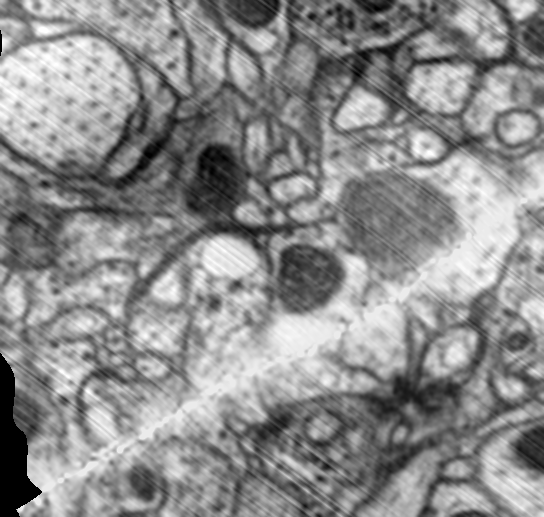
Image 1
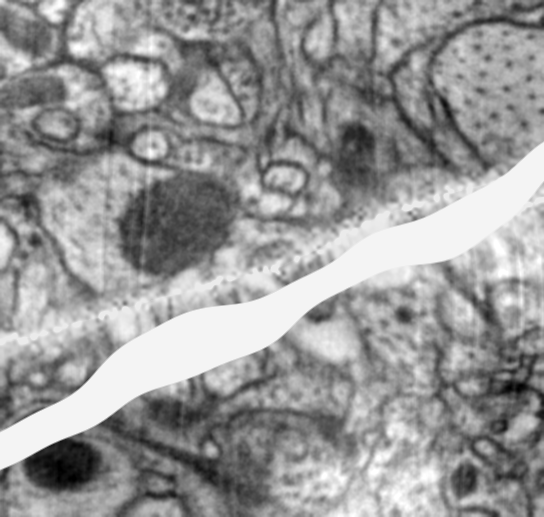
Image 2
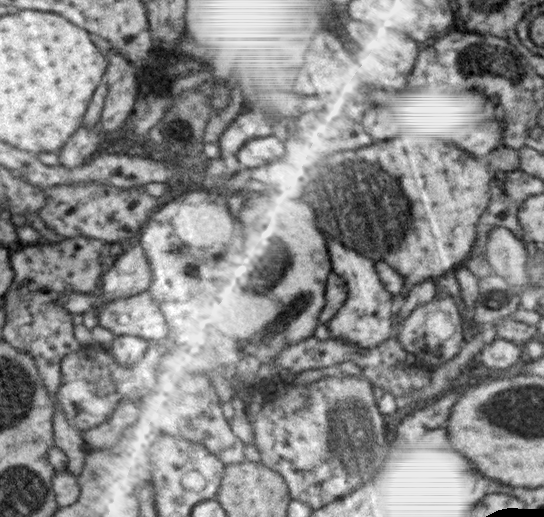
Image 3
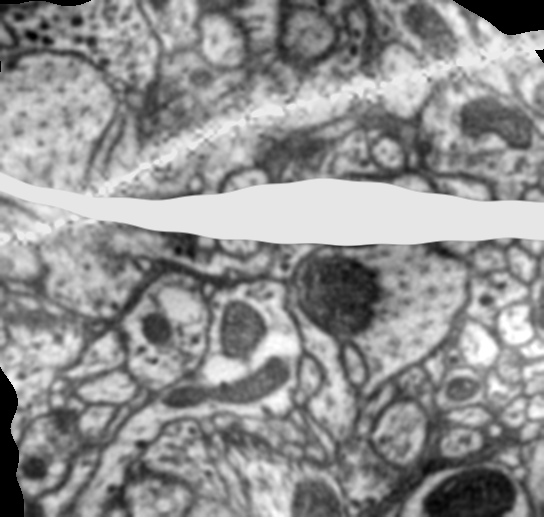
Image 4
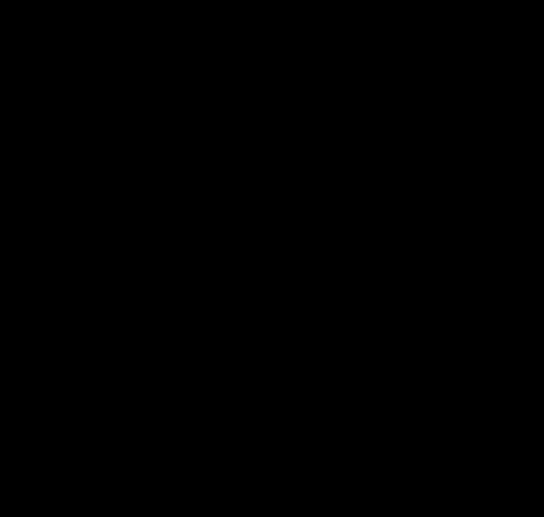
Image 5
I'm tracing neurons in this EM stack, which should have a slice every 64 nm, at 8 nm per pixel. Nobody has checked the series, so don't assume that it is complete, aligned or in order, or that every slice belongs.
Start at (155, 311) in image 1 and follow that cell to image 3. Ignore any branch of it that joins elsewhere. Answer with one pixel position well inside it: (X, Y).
(137, 317)

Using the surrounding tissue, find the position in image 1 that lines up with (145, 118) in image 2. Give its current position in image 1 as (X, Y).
(431, 119)

